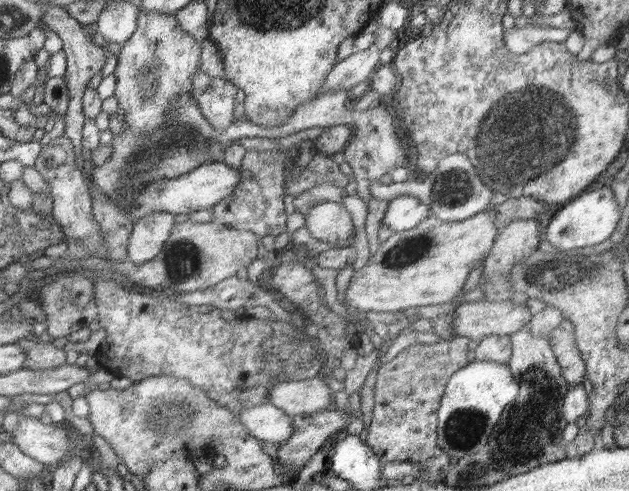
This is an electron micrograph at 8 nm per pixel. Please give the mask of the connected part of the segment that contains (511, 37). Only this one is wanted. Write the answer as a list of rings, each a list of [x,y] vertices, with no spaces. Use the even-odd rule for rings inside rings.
[[[525,25],[522,28],[503,28],[504,45],[513,54],[528,53],[533,47],[545,41],[564,43],[571,32],[580,29],[573,25],[571,28],[552,28],[542,25]]]

